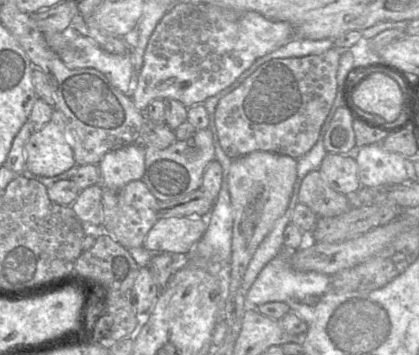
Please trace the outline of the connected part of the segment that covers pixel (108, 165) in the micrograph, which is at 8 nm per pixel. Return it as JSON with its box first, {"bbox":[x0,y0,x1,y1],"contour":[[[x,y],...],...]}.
{"bbox":[98,144,145,191],"contour":[[[130,144],[107,152],[98,164],[101,185],[119,191],[131,181],[141,180],[145,172],[145,152],[140,144]]]}

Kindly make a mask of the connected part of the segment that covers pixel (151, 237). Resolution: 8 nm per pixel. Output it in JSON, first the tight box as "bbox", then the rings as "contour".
{"bbox":[143,217,207,257],"contour":[[[201,217],[158,218],[148,232],[143,247],[151,252],[188,257],[206,229],[207,225]]]}

